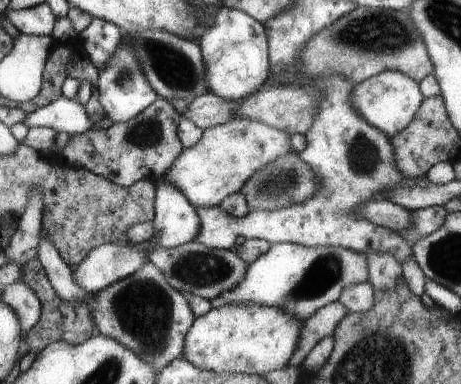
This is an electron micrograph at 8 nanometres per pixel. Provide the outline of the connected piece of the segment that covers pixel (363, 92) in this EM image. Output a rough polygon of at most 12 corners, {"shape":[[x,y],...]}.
{"shape":[[385,70],[358,83],[350,104],[393,137],[424,100],[420,82]]}

